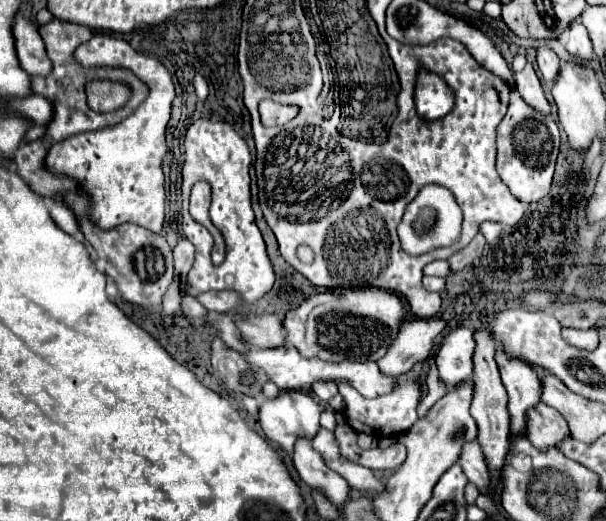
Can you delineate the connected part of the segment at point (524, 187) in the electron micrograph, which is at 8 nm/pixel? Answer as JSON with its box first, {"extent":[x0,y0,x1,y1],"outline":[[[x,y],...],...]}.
{"extent":[496,91,560,203],"outline":[[[512,91],[508,113],[498,125],[496,171],[514,197],[518,197],[524,203],[532,203],[544,199],[550,193],[558,145],[560,145],[560,131],[556,121],[526,105],[520,93]]]}

